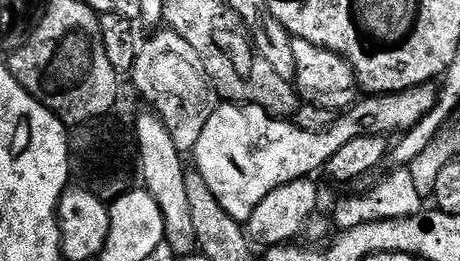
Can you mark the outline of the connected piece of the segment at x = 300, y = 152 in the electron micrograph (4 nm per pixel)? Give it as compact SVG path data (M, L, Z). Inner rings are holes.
M423 81L419 86L415 88L410 88L409 90L404 90L399 93L388 93L388 94L374 94L366 96L361 100L358 100L355 104L351 105L348 110L343 114L340 114L335 120L331 128L325 129L321 133L312 133L311 131L303 131L298 127L296 123L289 119L282 119L279 117L272 117L266 109L259 108L258 105L252 103L221 103L216 106L206 117L206 127L203 129L203 133L199 136L199 141L196 146L194 146L191 157L197 160L195 164L195 169L197 172L201 173L203 179L206 180L208 187L211 189L211 194L215 195L215 199L223 207L223 211L227 215L231 215L239 221L240 223L247 223L251 219L251 215L255 211L255 207L259 207L259 203L263 203L263 199L267 199L267 195L271 195L271 191L275 191L279 187L283 187L287 183L292 181L299 181L308 178L313 175L313 172L324 170L325 164L330 161L331 157L335 155L336 152L344 146L344 144L351 143L353 139L363 138L363 137L389 137L391 133L406 133L410 129L417 126L420 121L429 114L430 111L434 109L437 103L438 90L434 87L432 82Z

